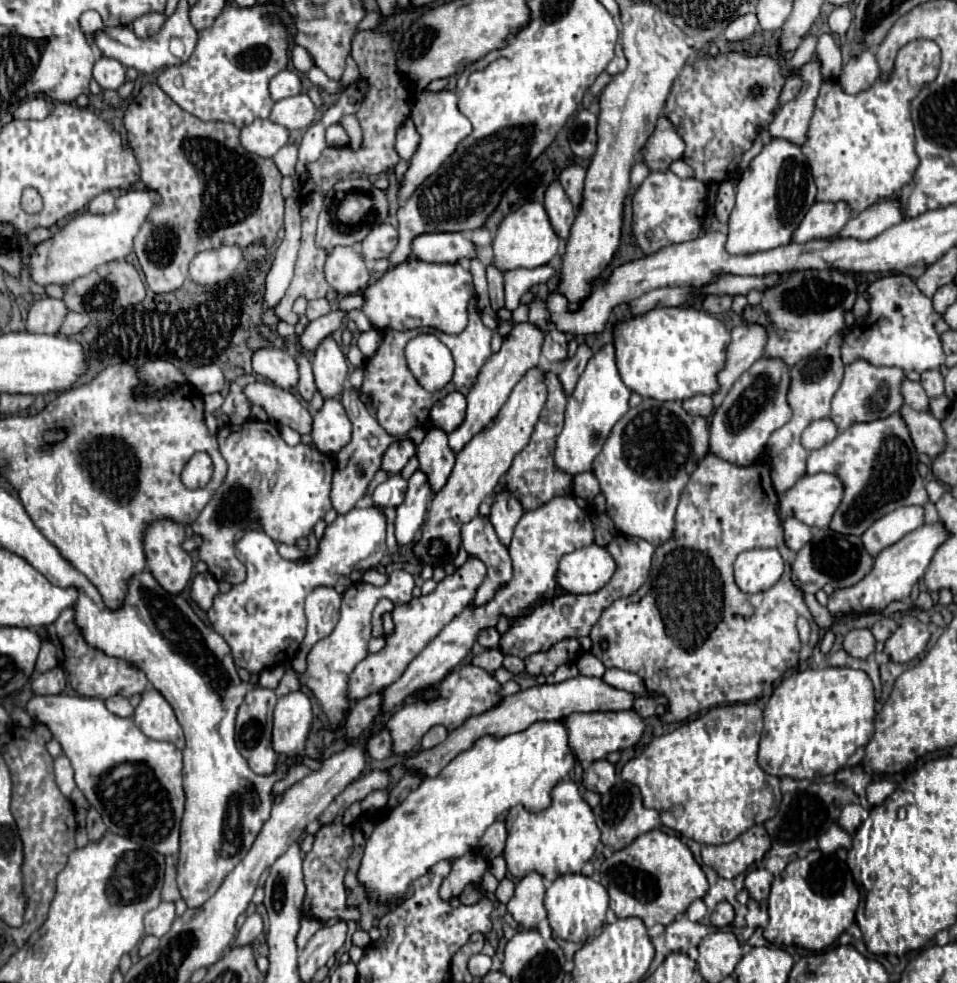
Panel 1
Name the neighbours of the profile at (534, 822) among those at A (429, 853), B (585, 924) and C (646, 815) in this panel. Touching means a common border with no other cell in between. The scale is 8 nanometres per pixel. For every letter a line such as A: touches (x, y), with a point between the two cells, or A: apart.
A: touches (541, 809)
B: touches (563, 875)
C: touches (597, 826)

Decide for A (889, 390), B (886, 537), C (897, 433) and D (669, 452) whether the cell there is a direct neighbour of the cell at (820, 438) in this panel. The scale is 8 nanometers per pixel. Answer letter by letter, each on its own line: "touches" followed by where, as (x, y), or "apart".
A: touches (834, 424)
B: apart
C: touches (826, 444)
D: apart

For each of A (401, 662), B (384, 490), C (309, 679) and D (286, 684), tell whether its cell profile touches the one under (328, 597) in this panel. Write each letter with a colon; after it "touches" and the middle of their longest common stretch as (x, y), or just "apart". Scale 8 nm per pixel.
A: apart
B: apart
C: touches (323, 637)
D: touches (295, 672)

